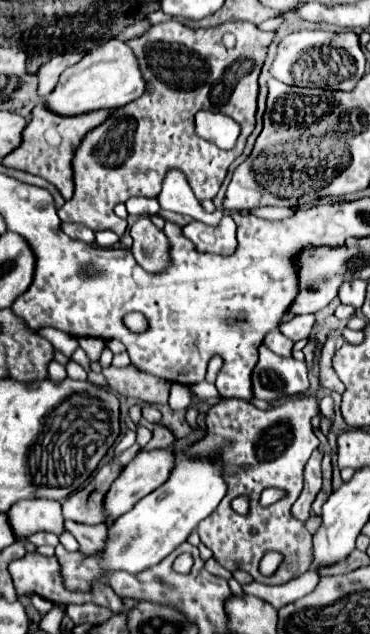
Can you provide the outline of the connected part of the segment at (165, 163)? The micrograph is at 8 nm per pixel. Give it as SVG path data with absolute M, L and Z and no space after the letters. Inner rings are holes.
M163 22L151 26L141 38L129 40L127 44L139 58L143 78L147 82L147 90L141 98L129 102L123 108L117 108L105 124L95 128L81 142L75 160L75 194L65 206L59 210L59 218L63 222L79 222L99 230L113 230L122 237L127 228L127 221L115 216L113 208L117 204L125 204L131 196L157 198L161 192L161 180L169 168L179 168L187 176L197 200L211 200L219 192L225 174L231 162L241 156L249 134L255 130L255 112L257 112L257 96L259 96L259 74L263 62L267 58L267 48L273 40L275 32L263 32L251 22L227 22L209 30L191 30L179 22ZM199 110L215 110L235 118L241 124L241 136L233 150L221 150L211 142L199 138L193 128L195 112Z

